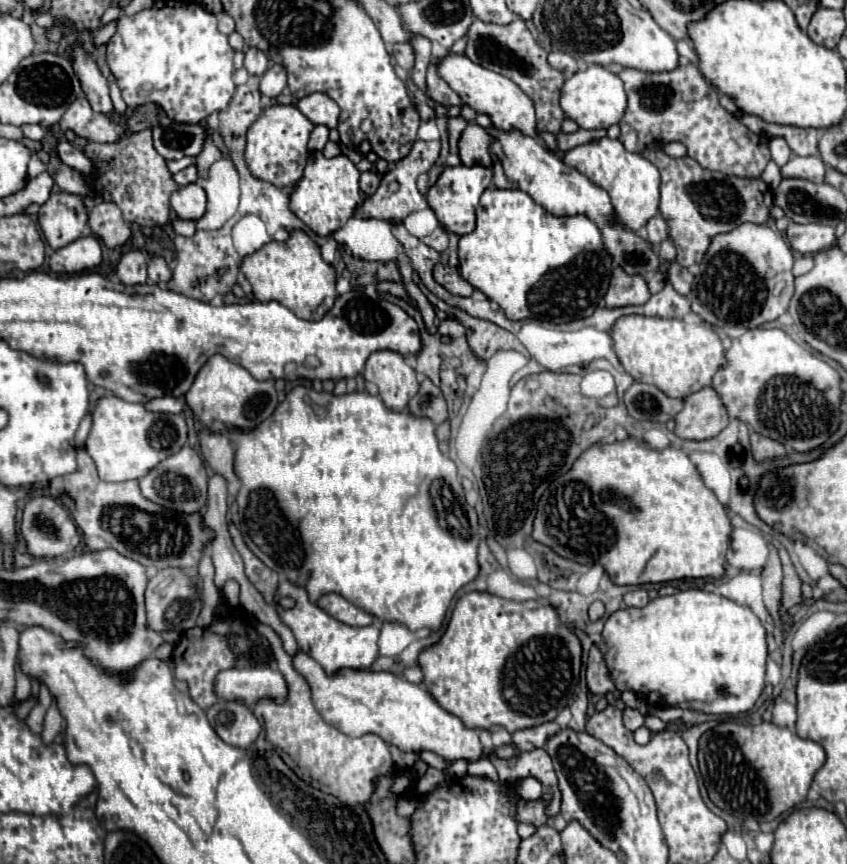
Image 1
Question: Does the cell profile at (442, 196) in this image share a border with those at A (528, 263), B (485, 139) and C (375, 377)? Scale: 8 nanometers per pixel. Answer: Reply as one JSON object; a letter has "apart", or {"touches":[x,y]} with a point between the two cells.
{"A":{"touches":[476,212]},"B":{"touches":[476,165]},"C":"apart"}

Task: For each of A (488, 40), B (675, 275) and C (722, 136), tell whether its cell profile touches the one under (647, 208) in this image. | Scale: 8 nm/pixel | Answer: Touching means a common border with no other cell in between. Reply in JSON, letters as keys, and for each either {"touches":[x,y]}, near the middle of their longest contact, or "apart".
{"A":{"touches":[582,144]},"B":"apart","C":{"touches":[627,148]}}

